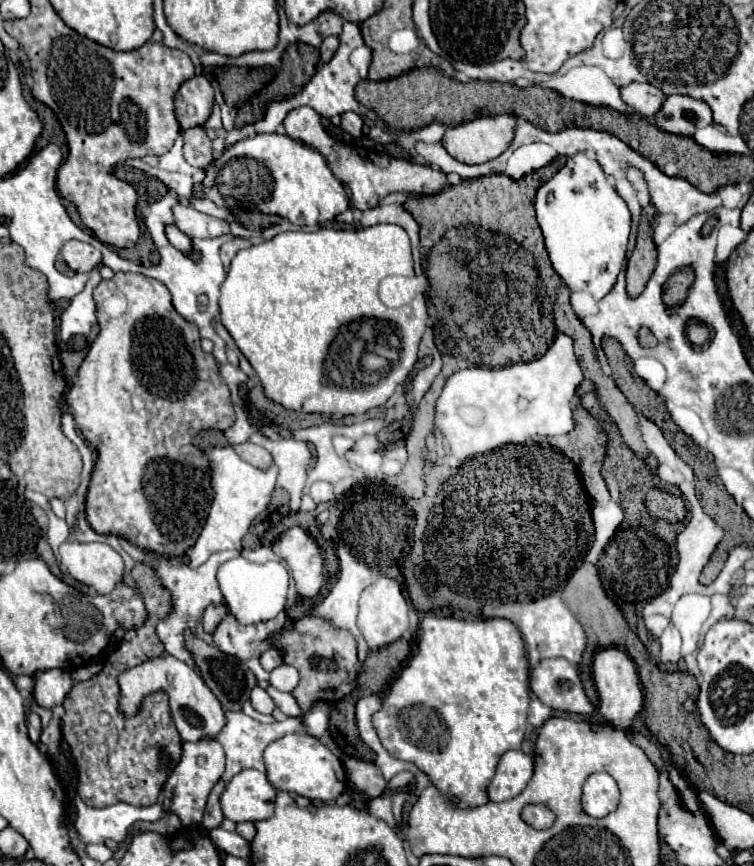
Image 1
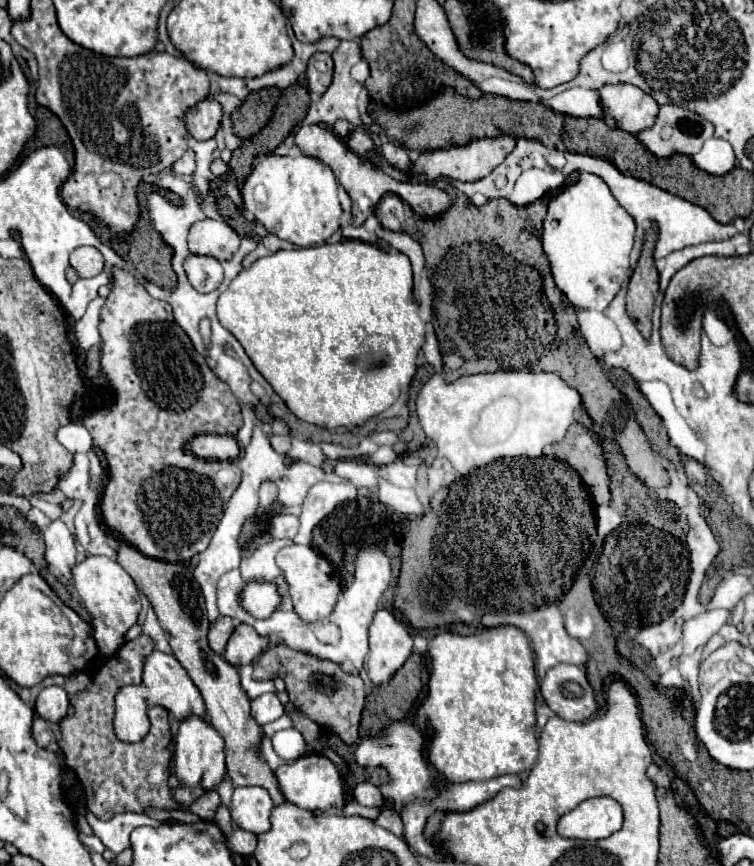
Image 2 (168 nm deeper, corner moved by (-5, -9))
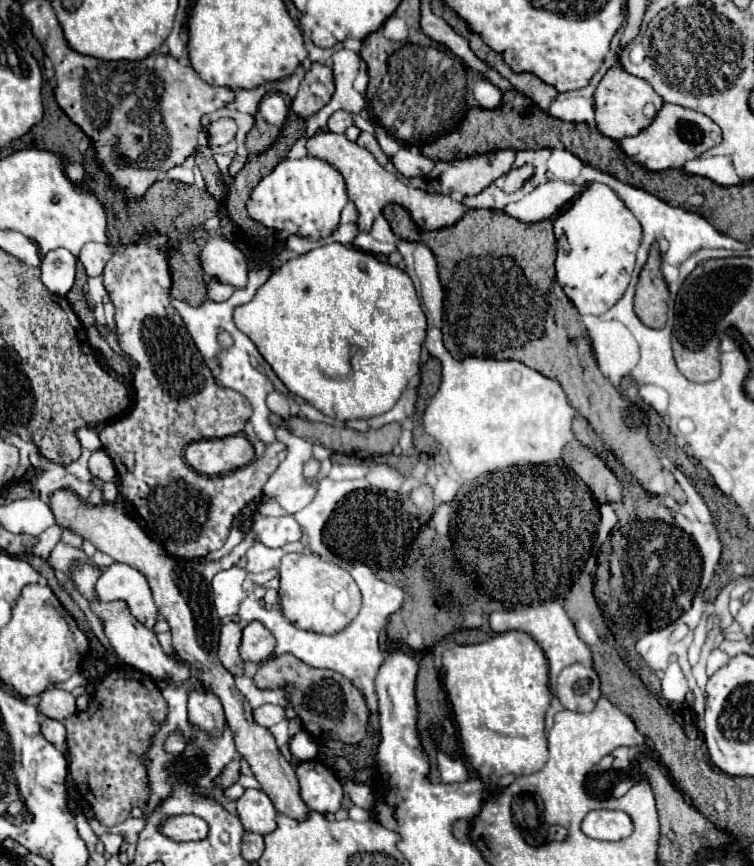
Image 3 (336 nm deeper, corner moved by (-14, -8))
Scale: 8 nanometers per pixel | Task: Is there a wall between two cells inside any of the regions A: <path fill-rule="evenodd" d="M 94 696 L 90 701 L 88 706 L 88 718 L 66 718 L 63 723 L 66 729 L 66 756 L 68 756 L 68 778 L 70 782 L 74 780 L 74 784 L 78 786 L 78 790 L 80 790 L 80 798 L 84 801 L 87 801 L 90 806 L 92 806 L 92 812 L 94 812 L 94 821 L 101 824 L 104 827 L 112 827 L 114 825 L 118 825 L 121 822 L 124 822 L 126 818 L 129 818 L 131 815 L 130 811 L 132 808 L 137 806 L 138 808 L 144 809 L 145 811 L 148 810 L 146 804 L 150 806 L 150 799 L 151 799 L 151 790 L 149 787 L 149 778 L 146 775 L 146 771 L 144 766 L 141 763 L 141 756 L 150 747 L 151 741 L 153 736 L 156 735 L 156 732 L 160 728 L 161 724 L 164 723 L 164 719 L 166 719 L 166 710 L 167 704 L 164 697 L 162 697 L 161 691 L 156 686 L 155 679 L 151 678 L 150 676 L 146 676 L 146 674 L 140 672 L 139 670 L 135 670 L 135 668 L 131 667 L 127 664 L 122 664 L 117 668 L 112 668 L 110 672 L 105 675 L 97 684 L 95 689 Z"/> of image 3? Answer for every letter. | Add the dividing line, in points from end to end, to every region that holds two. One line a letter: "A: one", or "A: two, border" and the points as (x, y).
A: one

